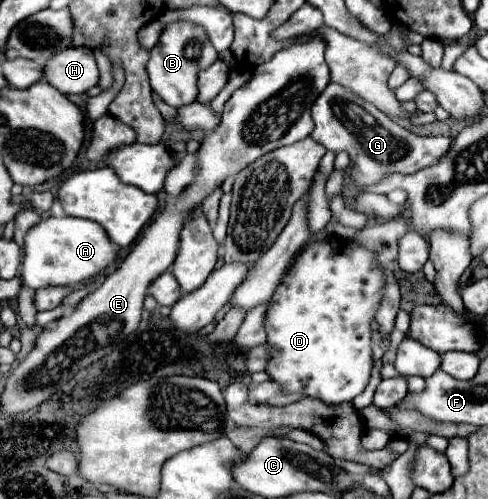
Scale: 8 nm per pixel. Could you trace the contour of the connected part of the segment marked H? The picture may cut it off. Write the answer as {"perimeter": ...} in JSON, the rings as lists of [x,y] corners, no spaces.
{"perimeter":[[[67,47],[59,51],[59,55],[53,55],[47,61],[43,77],[49,85],[63,91],[65,95],[85,93],[99,81],[93,51],[87,47]]]}

